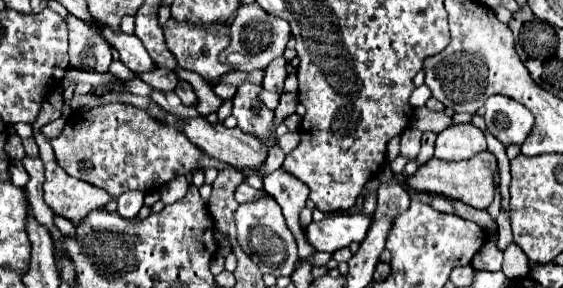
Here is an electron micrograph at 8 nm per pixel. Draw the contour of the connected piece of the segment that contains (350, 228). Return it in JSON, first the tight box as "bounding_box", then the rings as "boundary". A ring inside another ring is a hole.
{"bounding_box":[306,210,370,252],"boundary":[[[360,210],[358,214],[338,214],[326,216],[322,222],[312,222],[306,226],[308,242],[318,252],[336,252],[350,246],[350,242],[362,242],[370,228],[370,216]]]}

